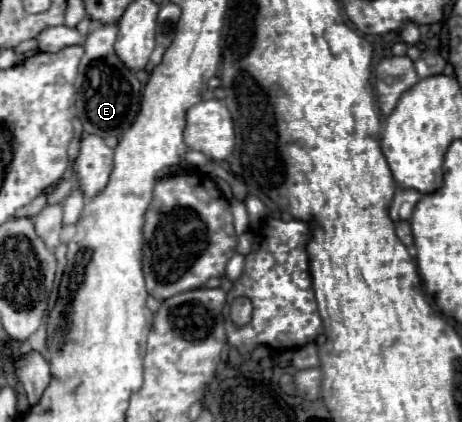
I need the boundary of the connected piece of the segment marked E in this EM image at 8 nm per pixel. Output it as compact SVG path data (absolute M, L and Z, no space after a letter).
M98 25L84 43L84 57L78 67L76 79L76 115L84 127L84 133L98 137L122 135L136 119L140 107L140 83L136 73L130 71L114 53L118 27L116 25Z

